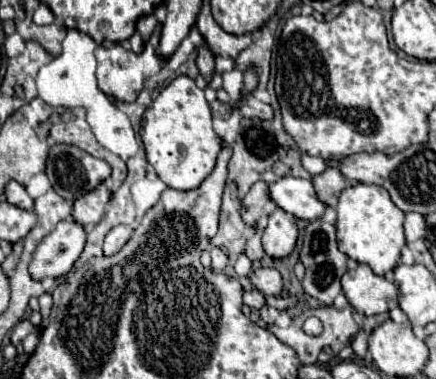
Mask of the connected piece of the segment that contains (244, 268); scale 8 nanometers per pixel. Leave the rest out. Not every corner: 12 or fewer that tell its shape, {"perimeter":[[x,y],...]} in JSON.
{"perimeter":[[242,253],[234,263],[238,277],[248,277],[252,261]]}

